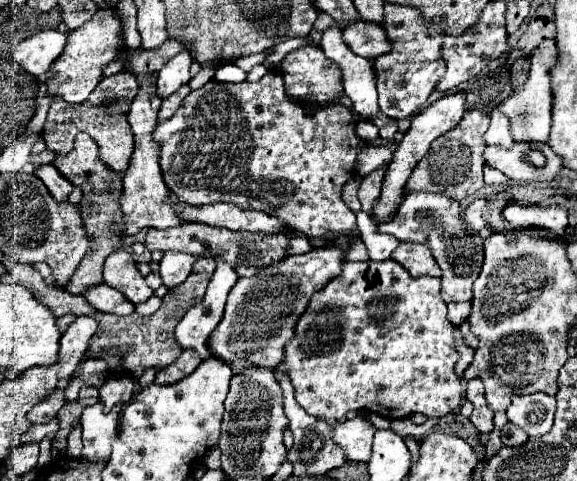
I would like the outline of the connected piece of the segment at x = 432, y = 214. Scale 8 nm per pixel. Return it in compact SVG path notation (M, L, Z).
M410 192L398 208L398 216L392 222L378 224L378 230L384 234L392 234L398 240L418 242L430 248L434 260L442 268L442 296L446 304L472 300L472 284L482 270L484 240L466 228L466 224L462 222L460 204L456 200L432 192Z

